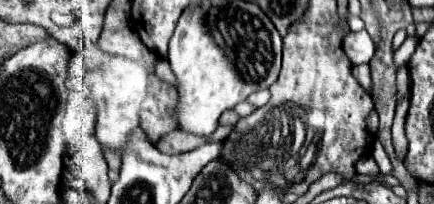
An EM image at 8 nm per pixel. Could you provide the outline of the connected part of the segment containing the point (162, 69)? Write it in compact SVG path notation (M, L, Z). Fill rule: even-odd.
M158 60L158 64L156 64L156 76L160 78L160 80L164 80L164 82L170 82L174 88L176 88L176 82L174 82L174 72L170 70L170 64L168 64L168 60Z

